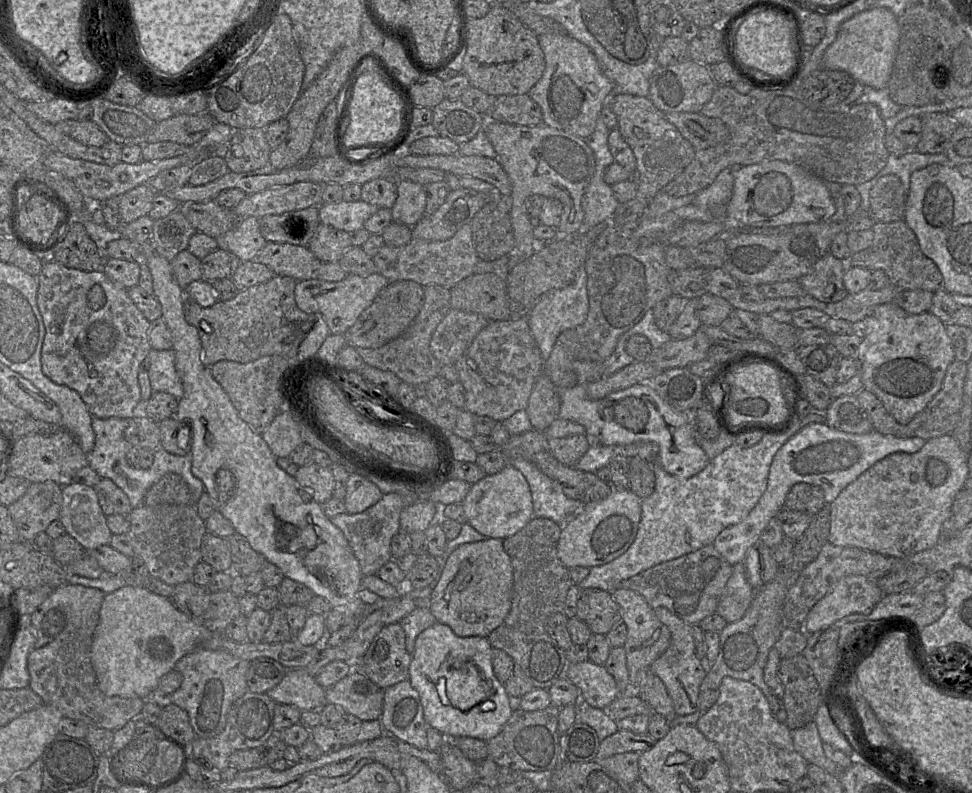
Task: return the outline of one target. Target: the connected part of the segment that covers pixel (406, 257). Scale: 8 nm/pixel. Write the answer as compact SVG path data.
M471 223L463 225L451 238L430 241L418 238L403 246L383 245L373 257L376 271L389 281L411 280L422 286L436 284L452 289L461 280L474 274L479 260L472 238Z

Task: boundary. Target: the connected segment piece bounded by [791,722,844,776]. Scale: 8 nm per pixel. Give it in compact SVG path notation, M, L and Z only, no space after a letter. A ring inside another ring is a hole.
M814 722L802 728L791 730L791 737L795 750L809 764L817 765L834 776L839 776L844 770L825 755L822 747L823 742Z

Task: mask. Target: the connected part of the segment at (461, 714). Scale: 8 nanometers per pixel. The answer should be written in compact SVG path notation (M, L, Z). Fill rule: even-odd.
M439 622L417 638L412 654L408 680L420 696L426 724L446 738L471 737L484 742L497 736L511 717L509 694L494 673L493 647L486 637L459 637L453 630ZM456 663L472 663L479 668L480 678L488 688L488 700L495 703L492 711L483 711L476 705L469 711L453 707L447 699L446 674L455 672Z

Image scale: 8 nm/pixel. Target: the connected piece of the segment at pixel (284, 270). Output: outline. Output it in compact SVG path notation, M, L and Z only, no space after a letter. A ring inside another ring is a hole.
M267 242L256 260L265 264L275 275L292 277L297 281L318 277L318 269L322 263L307 246L284 242Z

